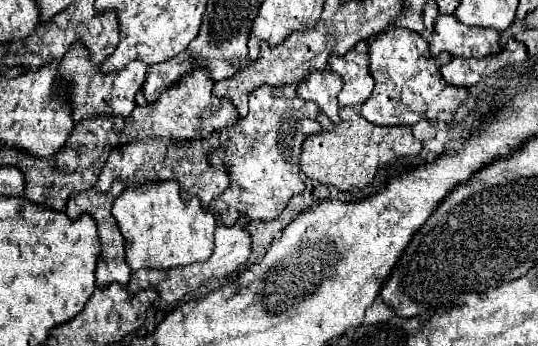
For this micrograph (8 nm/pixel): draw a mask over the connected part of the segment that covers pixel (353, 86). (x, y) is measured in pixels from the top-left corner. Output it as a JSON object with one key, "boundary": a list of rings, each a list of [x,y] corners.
{"boundary":[[[366,40],[357,43],[349,53],[345,54],[345,57],[331,55],[329,69],[333,73],[341,75],[341,79],[343,79],[343,89],[337,95],[339,107],[357,107],[357,105],[365,103],[365,99],[371,95],[371,89],[373,89],[373,77],[369,75],[369,44]]]}

